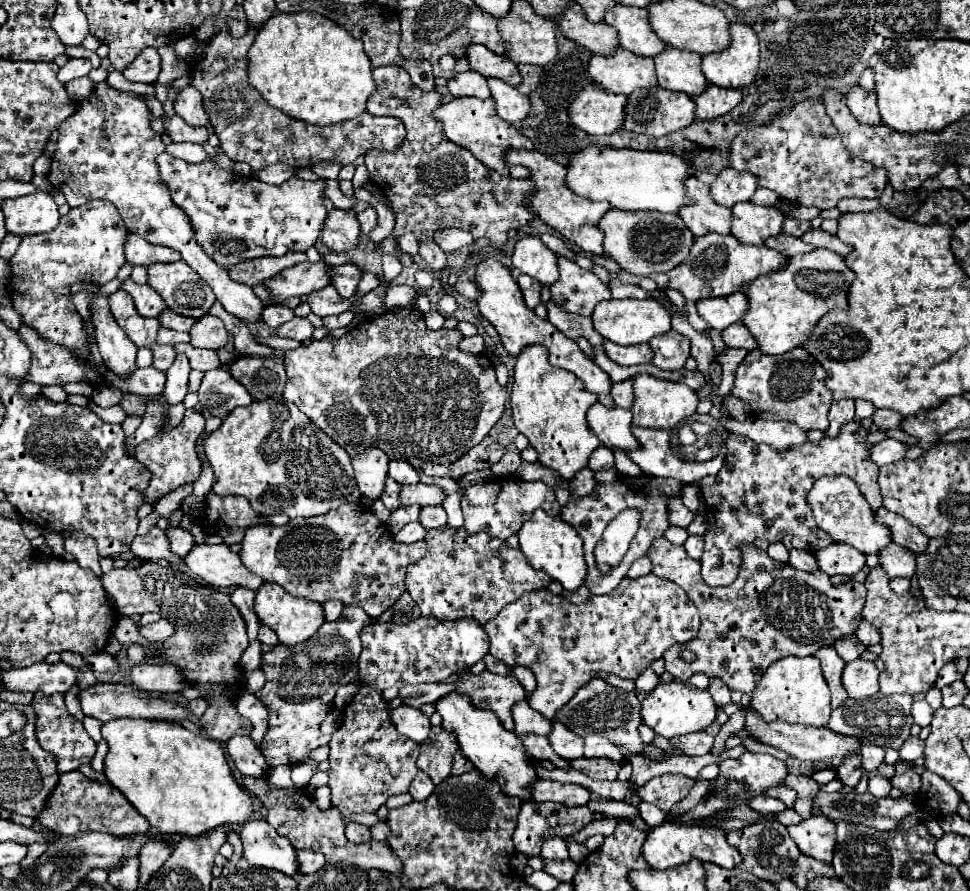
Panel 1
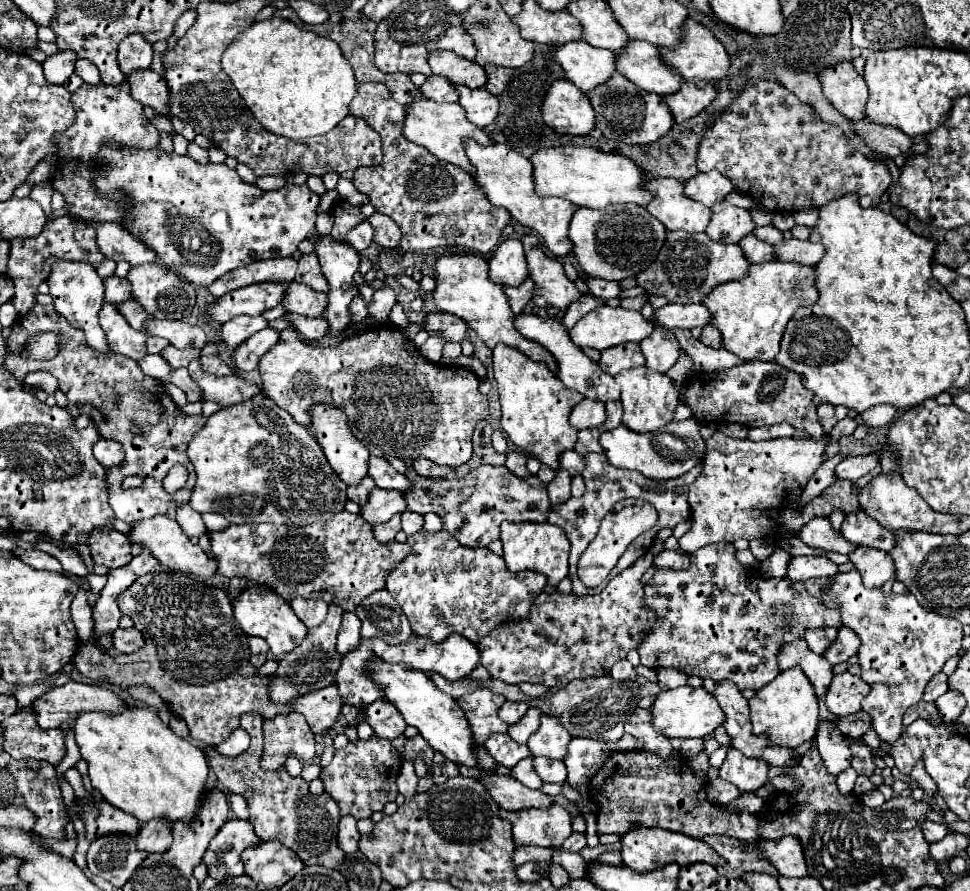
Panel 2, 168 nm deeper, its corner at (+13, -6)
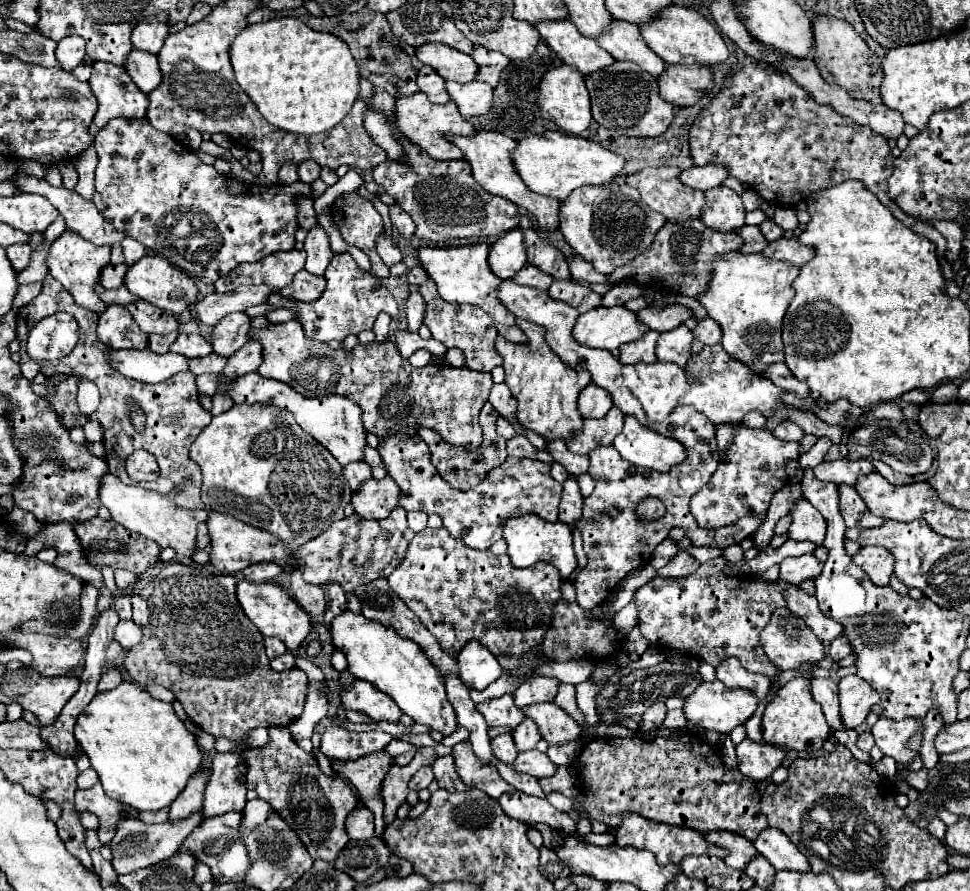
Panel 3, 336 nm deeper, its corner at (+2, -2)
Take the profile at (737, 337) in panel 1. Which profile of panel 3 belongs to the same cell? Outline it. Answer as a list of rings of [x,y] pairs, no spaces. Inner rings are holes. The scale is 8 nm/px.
[[[702,318],[694,328],[694,338],[698,338],[704,344],[718,344],[722,338],[722,330],[712,318]]]

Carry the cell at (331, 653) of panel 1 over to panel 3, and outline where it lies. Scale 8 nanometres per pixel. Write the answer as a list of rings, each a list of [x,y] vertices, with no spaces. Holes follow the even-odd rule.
[[[328,582],[322,586],[324,596],[326,596],[326,614],[324,614],[324,624],[328,626],[330,620],[340,614],[342,610],[346,610],[346,596],[344,590],[338,582]]]

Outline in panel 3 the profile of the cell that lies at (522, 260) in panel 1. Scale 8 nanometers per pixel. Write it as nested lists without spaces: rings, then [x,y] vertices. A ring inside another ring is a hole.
[[[518,228],[502,234],[490,246],[488,264],[490,270],[502,280],[514,278],[514,274],[526,264],[526,250],[522,246],[522,232]]]

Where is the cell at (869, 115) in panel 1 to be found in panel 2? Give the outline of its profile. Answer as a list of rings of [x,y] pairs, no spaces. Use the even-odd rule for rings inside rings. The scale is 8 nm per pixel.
[[[851,62],[837,64],[835,68],[827,68],[819,74],[823,94],[829,102],[847,118],[863,120],[865,118],[865,102],[867,102],[867,84],[863,84],[863,76],[855,72]]]

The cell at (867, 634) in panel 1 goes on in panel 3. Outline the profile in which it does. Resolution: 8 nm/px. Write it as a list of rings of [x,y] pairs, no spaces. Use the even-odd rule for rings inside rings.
[[[836,636],[836,638],[830,642],[828,654],[830,654],[830,658],[832,658],[834,662],[850,656],[850,644],[848,644],[848,640],[846,640],[844,636]]]

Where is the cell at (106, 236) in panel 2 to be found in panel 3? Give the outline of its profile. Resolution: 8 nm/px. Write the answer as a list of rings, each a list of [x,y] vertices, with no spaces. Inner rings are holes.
[[[14,174],[10,180],[14,182],[16,190],[20,190],[20,192],[40,194],[40,196],[48,198],[48,202],[64,216],[66,228],[70,228],[70,230],[82,234],[82,238],[90,240],[92,244],[98,244],[98,246],[108,244],[108,246],[112,246],[112,244],[116,244],[116,242],[122,242],[122,238],[126,238],[126,234],[118,234],[118,232],[114,230],[114,226],[110,226],[110,224],[102,218],[102,214],[98,214],[98,210],[96,210],[96,206],[94,206],[92,202],[84,200],[84,198],[82,198],[80,194],[76,194],[74,190],[66,190],[64,186],[54,188],[54,186],[50,186],[46,180],[36,180],[34,176],[28,176],[28,174]]]

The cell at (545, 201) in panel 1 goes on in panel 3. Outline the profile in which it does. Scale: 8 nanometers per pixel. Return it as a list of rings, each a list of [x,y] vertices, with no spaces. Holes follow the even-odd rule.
[[[480,130],[472,136],[454,136],[450,134],[448,138],[450,142],[454,142],[454,146],[458,146],[462,150],[462,158],[470,164],[472,168],[472,174],[474,174],[474,180],[484,188],[488,190],[490,194],[496,194],[496,196],[502,196],[510,202],[514,202],[518,208],[524,208],[528,214],[534,216],[538,228],[548,234],[548,232],[554,232],[558,228],[558,222],[560,222],[560,216],[558,216],[558,208],[560,208],[560,202],[554,200],[554,198],[548,198],[548,196],[540,196],[540,194],[534,194],[532,190],[526,188],[526,184],[522,182],[522,178],[516,174],[512,162],[510,162],[510,150],[514,150],[516,142],[512,138],[506,138],[504,134],[500,132],[490,132],[490,130]]]

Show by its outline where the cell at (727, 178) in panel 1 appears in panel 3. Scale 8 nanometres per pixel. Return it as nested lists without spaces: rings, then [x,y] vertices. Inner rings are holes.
[[[706,164],[706,166],[692,166],[680,172],[680,182],[686,186],[692,186],[696,190],[706,192],[708,188],[720,186],[724,178],[728,178],[726,170],[718,164]]]

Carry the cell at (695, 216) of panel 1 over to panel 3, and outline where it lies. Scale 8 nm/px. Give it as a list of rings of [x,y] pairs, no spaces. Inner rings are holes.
[[[676,166],[644,168],[640,172],[628,174],[626,184],[640,192],[642,200],[646,202],[646,206],[650,206],[652,210],[664,214],[666,220],[670,220],[670,222],[684,222],[688,218],[698,218],[700,212],[702,212],[702,206],[704,206],[704,194],[700,190],[684,186],[678,180],[678,174],[680,174],[680,168],[676,168]]]

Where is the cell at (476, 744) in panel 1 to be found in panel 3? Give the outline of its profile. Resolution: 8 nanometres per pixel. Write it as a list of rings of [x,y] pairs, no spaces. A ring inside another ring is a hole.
[[[344,610],[330,622],[330,642],[334,648],[340,648],[346,654],[346,670],[352,676],[378,686],[378,690],[388,694],[414,722],[426,724],[444,736],[456,730],[458,718],[446,698],[442,680],[430,662],[422,658],[422,650],[418,650],[416,642],[398,636],[394,630],[376,620],[368,620],[362,614],[352,614],[350,610]]]

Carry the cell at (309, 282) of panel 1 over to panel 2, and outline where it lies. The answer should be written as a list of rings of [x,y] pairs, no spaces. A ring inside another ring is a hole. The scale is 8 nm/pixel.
[[[263,282],[255,286],[247,286],[243,290],[233,290],[231,294],[225,294],[223,298],[215,300],[207,308],[209,316],[217,320],[219,324],[225,324],[233,320],[235,316],[259,316],[269,308],[275,308],[279,302],[283,302],[287,294],[289,282]]]

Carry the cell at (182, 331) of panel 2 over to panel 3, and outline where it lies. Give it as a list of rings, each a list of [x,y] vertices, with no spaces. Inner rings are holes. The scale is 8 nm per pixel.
[[[136,300],[126,308],[132,314],[134,322],[140,326],[140,330],[146,334],[168,334],[172,330],[178,330],[178,320],[174,316],[168,316],[162,308],[154,304]]]

